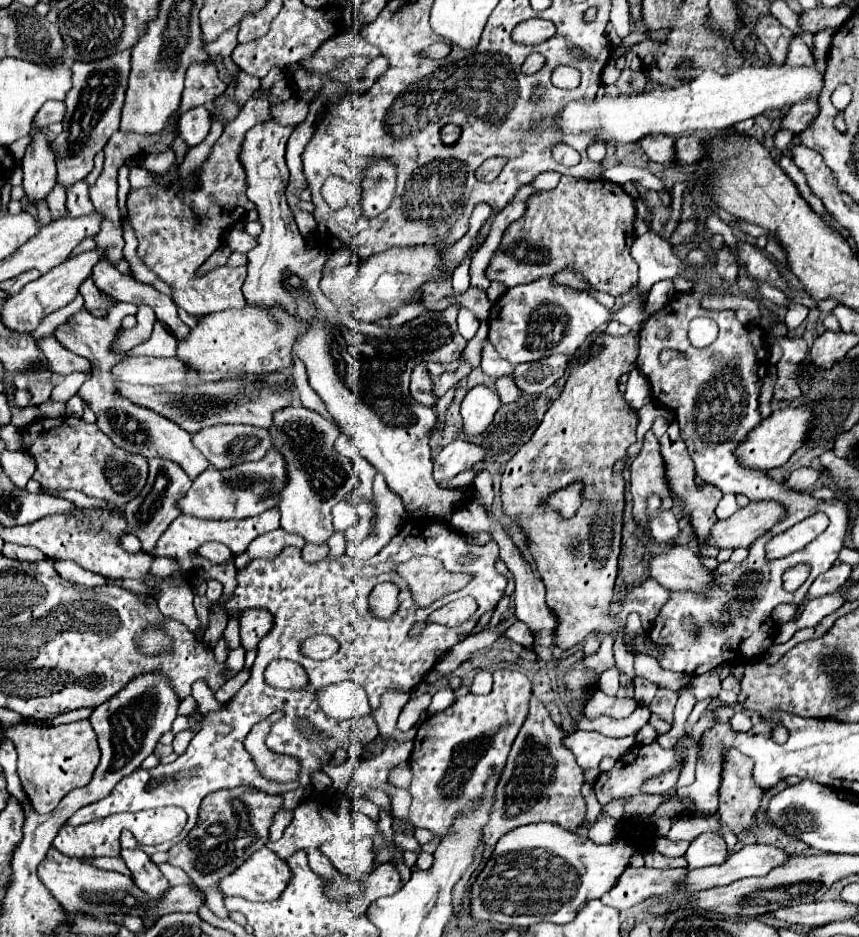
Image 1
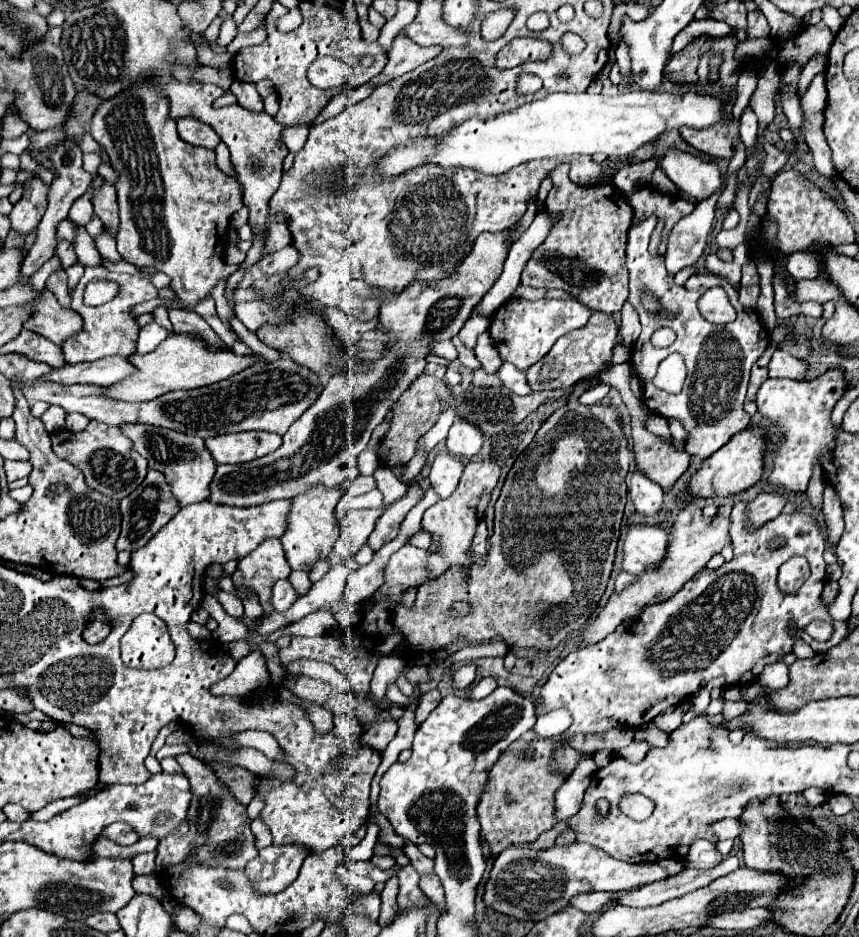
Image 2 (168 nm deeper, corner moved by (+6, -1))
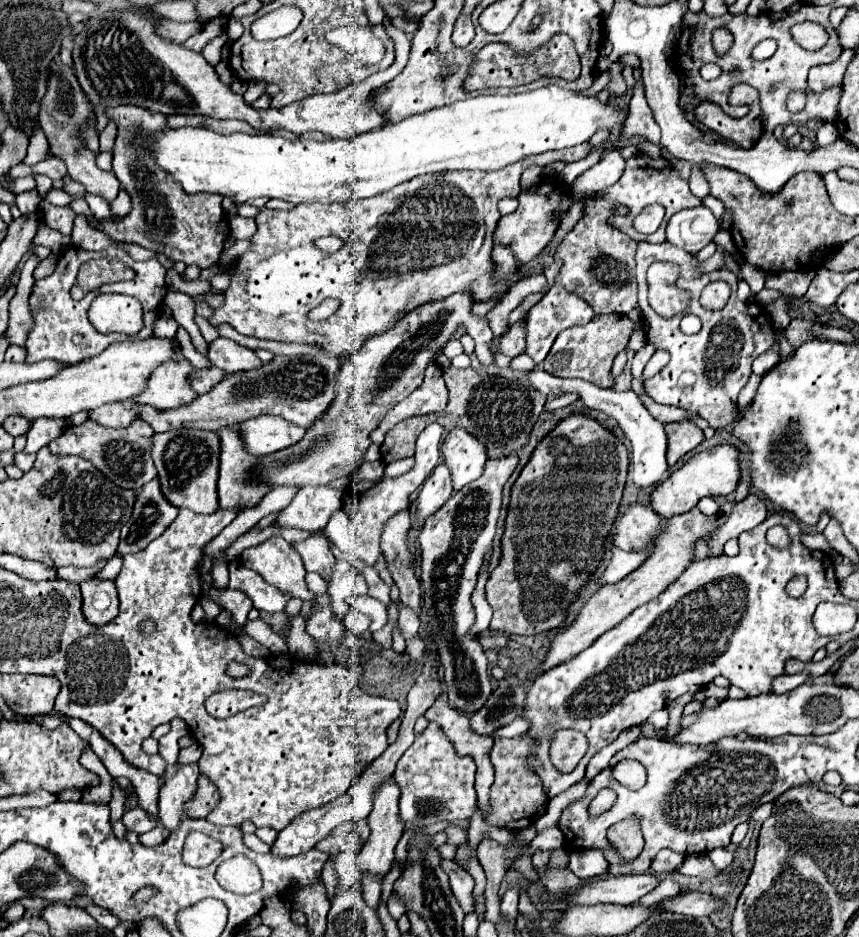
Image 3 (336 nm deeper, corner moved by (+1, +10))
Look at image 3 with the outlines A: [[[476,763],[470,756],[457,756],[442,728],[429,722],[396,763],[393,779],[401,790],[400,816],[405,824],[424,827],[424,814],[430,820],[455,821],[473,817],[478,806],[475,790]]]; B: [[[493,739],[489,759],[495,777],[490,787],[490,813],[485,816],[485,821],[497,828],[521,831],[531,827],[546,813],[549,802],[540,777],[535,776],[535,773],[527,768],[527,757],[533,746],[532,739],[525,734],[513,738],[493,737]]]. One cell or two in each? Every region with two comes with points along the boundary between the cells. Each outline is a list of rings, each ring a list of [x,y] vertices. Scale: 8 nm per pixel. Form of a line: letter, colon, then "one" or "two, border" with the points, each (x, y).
A: one
B: one

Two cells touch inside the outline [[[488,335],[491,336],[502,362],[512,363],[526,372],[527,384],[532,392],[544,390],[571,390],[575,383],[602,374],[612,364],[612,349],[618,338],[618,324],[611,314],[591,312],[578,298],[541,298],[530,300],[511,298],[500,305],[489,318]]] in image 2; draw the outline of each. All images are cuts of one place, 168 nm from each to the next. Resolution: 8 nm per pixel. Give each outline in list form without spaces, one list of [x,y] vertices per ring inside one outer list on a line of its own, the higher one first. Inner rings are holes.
[[[574,297],[539,300],[511,298],[500,305],[489,318],[488,335],[491,336],[502,362],[512,363],[519,370],[526,372],[527,368],[543,359],[563,335],[585,326],[591,314],[591,309],[583,306],[583,303]]]
[[[592,312],[589,322],[563,335],[549,353],[526,369],[527,384],[532,392],[571,390],[575,383],[602,374],[612,364],[612,349],[619,342],[618,324],[611,314]]]

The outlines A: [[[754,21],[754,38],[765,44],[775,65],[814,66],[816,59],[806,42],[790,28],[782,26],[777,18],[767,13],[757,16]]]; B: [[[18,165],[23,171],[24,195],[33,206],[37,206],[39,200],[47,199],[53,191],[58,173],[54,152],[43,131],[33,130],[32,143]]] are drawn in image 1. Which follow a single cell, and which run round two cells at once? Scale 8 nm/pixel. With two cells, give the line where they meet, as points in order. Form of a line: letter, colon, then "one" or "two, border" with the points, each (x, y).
A: two, border (794, 35), (786, 49), (784, 64)
B: one

